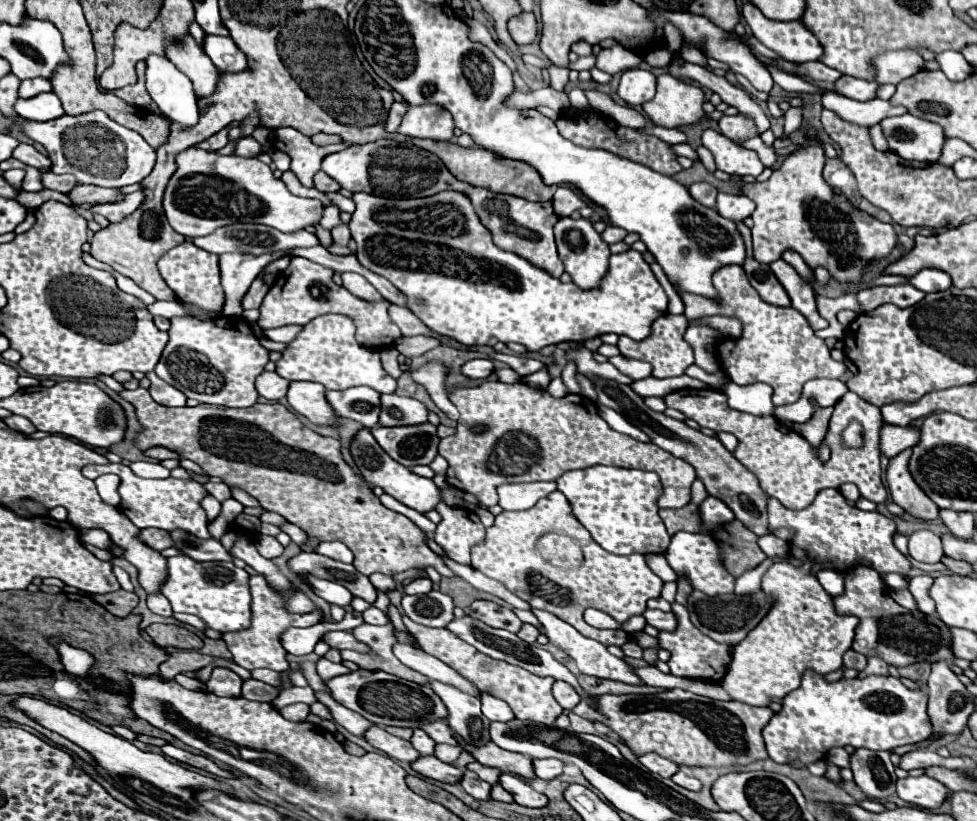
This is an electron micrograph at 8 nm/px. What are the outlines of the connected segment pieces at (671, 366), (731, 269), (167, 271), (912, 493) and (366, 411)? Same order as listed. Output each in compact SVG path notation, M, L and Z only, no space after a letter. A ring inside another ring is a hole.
M665 314L653 322L653 332L643 342L631 342L631 338L619 338L619 350L627 358L637 358L637 360L649 362L653 366L655 378L678 377L683 375L695 360L693 348L683 340L687 326L689 326L689 320L683 314L681 316Z
M723 266L721 270L717 270L715 278L713 278L713 286L719 292L719 302L713 302L713 300L707 300L707 298L699 298L699 296L693 296L693 294L683 296L685 314L687 314L687 318L701 318L701 316L721 314L721 316L735 316L735 318L743 322L743 332L738 339L725 340L725 342L715 345L715 352L719 362L721 362L721 366L723 366L723 370L729 374L729 378L735 384L747 386L747 384L755 384L755 382L765 382L765 384L769 384L775 390L773 404L781 406L781 404L797 402L799 396L801 396L803 384L807 380L813 380L813 378L843 378L845 376L847 366L843 362L831 360L829 348L825 346L825 342L821 338L817 338L813 334L809 322L793 306L779 308L779 306L763 302L759 298L759 294L755 292L755 288L747 282L747 276L743 274L741 266Z
M185 240L181 246L171 248L167 254L161 256L157 262L157 268L167 282L167 286L175 292L175 296L181 302L187 302L195 308L201 308L205 312L219 312L223 310L225 304L225 294L221 288L221 278L219 278L219 256L209 254L205 250L199 250L191 240Z
M903 450L901 454L889 460L887 484L891 490L893 502L913 518L935 520L939 518L939 508L935 506L935 502L927 498L927 494L923 494L923 490L919 490L919 486L915 486L915 480L907 470L909 456L911 456L911 450Z
M357 386L357 388L347 388L327 392L327 400L335 408L335 412L341 418L351 418L361 422L367 428L373 428L379 420L379 410L381 410L381 400L379 392L367 388L367 386Z

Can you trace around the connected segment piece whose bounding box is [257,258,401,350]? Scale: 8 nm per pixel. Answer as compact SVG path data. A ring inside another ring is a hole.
M293 258L287 270L283 270L277 276L275 284L269 288L267 296L263 298L263 304L259 306L261 316L257 318L257 326L263 330L277 328L277 326L289 326L289 324L303 326L315 316L335 312L335 314L349 316L355 322L355 338L361 346L373 348L373 350L383 350L391 346L401 336L399 328L393 324L387 312L391 302L389 300L377 300L377 302L361 300L353 296L351 292L347 292L343 286L337 286L333 282L333 274L335 272L325 266L311 264L305 258Z

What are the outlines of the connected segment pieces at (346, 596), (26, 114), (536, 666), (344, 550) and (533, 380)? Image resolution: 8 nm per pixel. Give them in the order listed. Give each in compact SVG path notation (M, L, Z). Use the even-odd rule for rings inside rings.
M307 576L307 584L309 588L323 600L329 600L331 604L339 604L339 606L349 606L351 604L351 592L343 586L339 586L337 582L331 582L331 580L323 580L323 578L317 578L317 576Z
M47 92L47 94L39 94L39 98L17 100L15 112L21 118L29 118L35 122L49 122L55 118L61 118L65 110L61 106L61 100L53 92Z
M463 616L463 618L453 618L447 626L445 626L449 632L453 632L457 638L473 644L479 652L491 656L491 658L497 658L497 660L503 660L503 662L509 662L513 666L521 666L525 670L529 670L531 674L537 674L537 676L551 676L555 680L563 680L567 684L571 684L575 688L575 692L581 696L581 698L591 698L595 700L595 696L591 696L589 692L585 692L581 686L579 686L579 680L561 664L557 662L547 650L543 650L541 646L535 646L535 644L527 644L523 640L517 638L517 634L511 634L507 630L495 630L487 624L483 624L481 620L477 618L471 618L471 616Z
M321 542L321 544L317 546L317 550L315 550L315 552L325 554L325 556L335 558L335 560L353 562L353 552L351 552L345 544L341 544L341 542Z
M543 368L543 370L539 370L539 372L535 372L535 374L527 376L527 378L523 378L523 382L527 382L529 386L535 386L535 388L547 388L549 382L551 382L551 376L549 376L549 370Z

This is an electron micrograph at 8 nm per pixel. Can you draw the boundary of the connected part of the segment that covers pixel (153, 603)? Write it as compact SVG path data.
M149 594L147 606L151 612L155 612L159 616L171 616L171 604L167 602L167 598L163 594Z

